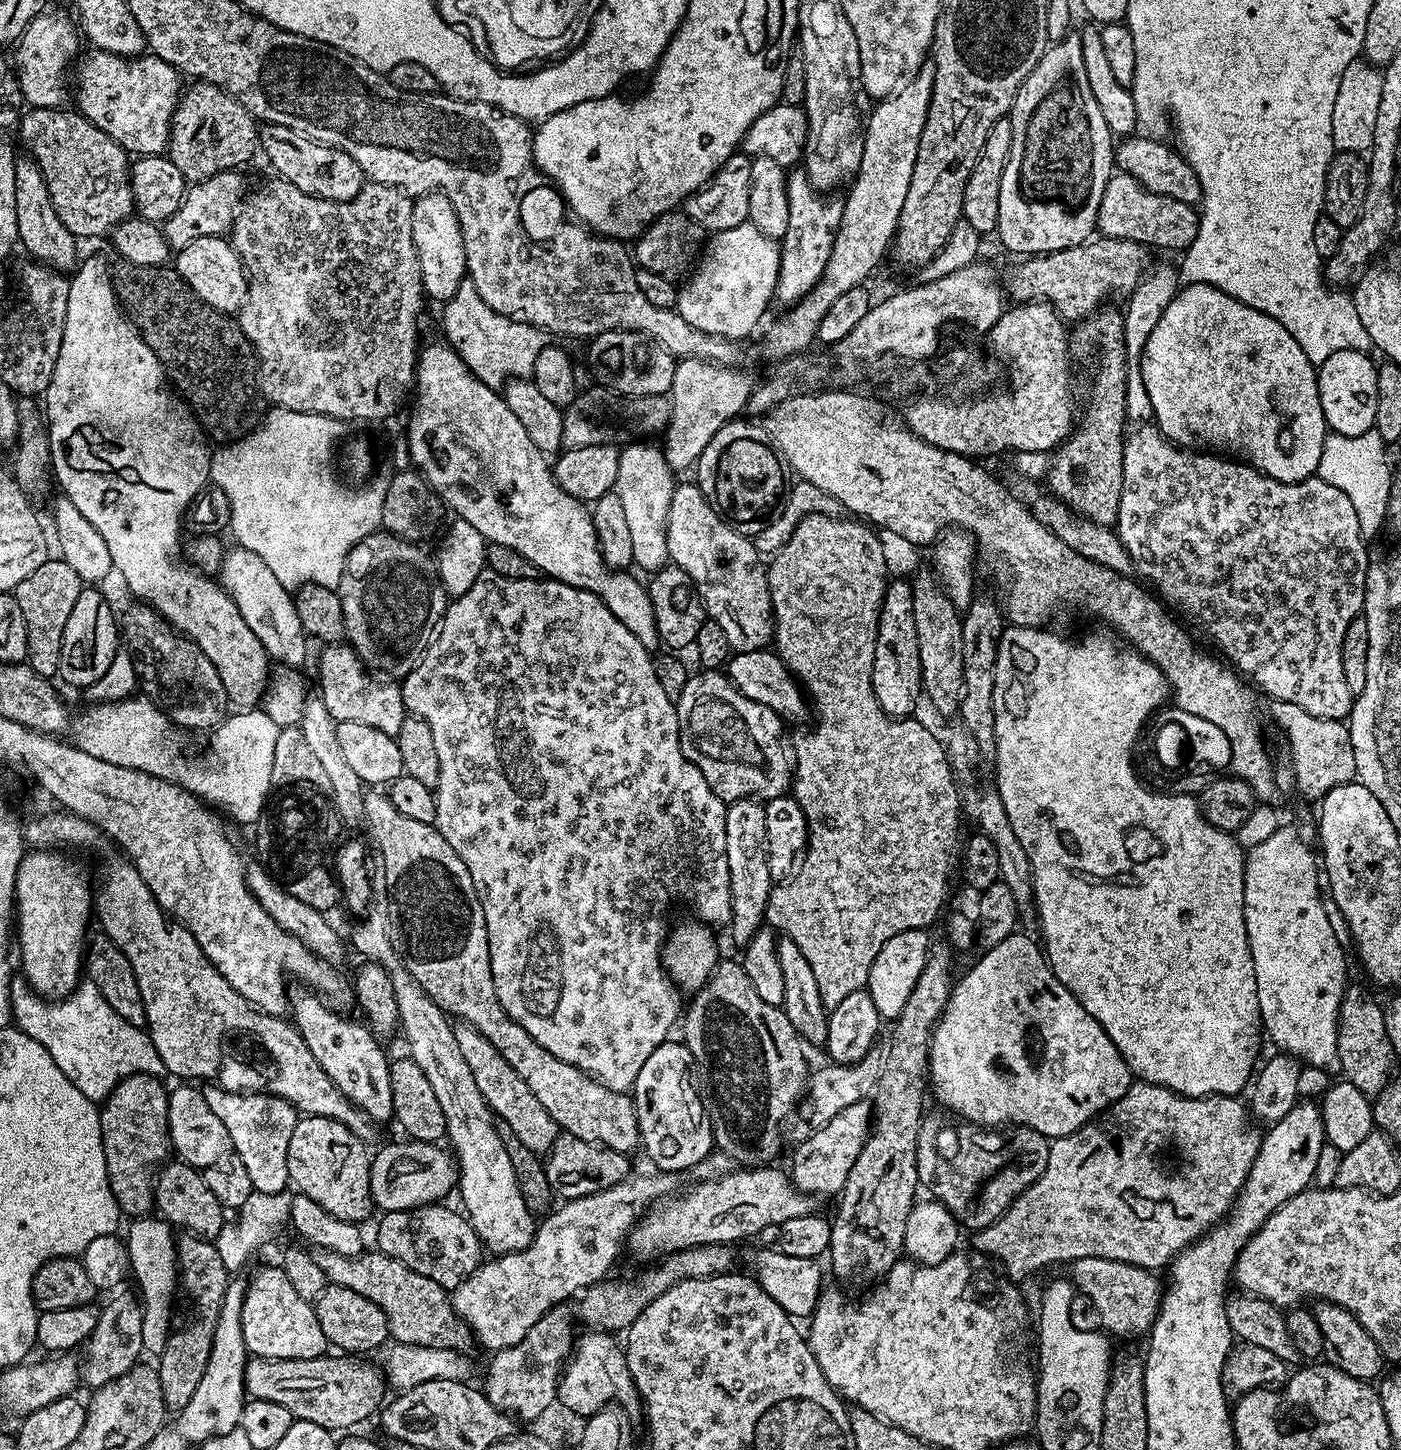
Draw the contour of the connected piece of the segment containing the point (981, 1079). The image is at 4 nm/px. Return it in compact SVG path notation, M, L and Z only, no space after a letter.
M1013 934L1005 938L1002 942L998 942L998 946L987 949L983 953L984 957L965 974L964 977L957 979L952 986L952 993L948 996L948 1001L944 1007L944 1012L940 1015L940 1021L936 1023L936 1029L932 1031L932 1045L928 1051L928 1070L930 1073L930 1092L936 1095L936 1100L941 1109L947 1110L953 1117L959 1118L961 1121L967 1122L973 1126L979 1126L979 1124L988 1124L984 1126L1023 1126L1026 1128L1033 1128L1038 1130L1044 1136L1049 1138L1055 1138L1057 1136L1069 1136L1071 1132L1076 1132L1083 1124L1088 1123L1097 1114L1103 1113L1105 1108L1117 1100L1122 1098L1122 1094L1126 1094L1129 1084L1133 1083L1134 1077L1131 1072L1128 1071L1126 1062L1122 1058L1122 1054L1118 1054L1118 1050L1114 1046L1114 1042L1110 1042L1110 1038L1102 1030L1102 1026L1094 1018L1090 1018L1090 1014L1086 1014L1086 1010L1082 1010L1082 1006L1074 998L1074 994L1070 994L1070 990L1066 990L1066 986L1062 986L1062 982L1058 982L1058 978L1054 978L1054 974L1050 970L1047 959L1042 951L1041 945L1036 944L1028 936L1020 936L1021 934Z

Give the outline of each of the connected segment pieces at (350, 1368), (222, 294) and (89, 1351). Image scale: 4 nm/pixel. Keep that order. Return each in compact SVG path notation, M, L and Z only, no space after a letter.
M325 1354L305 1360L252 1356L245 1366L244 1387L251 1399L278 1402L295 1419L314 1422L329 1430L352 1430L355 1424L372 1415L373 1419L386 1400L386 1380L381 1369L356 1360L359 1359L348 1354Z
M224 236L194 238L190 246L179 249L174 256L176 273L194 290L203 304L209 304L215 312L239 313L248 293L248 276L244 273L238 254Z
M120 1290L116 1296L101 1307L98 1324L85 1341L81 1357L81 1379L91 1389L101 1388L109 1384L114 1378L120 1377L135 1365L143 1355L144 1343L142 1342L142 1312L143 1307L137 1293Z

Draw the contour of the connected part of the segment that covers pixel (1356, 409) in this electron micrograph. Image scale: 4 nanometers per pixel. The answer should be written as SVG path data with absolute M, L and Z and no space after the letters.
M1338 350L1326 358L1324 364L1319 365L1316 381L1318 382L1318 394L1322 402L1322 414L1328 423L1329 429L1338 435L1360 435L1375 429L1374 414L1378 410L1378 374L1377 365L1372 364L1371 355L1368 352L1355 352L1354 350Z

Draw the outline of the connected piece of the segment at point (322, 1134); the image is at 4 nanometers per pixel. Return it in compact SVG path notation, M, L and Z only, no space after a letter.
M301 1115L294 1126L294 1134L290 1134L290 1146L286 1154L286 1166L291 1187L299 1195L314 1198L322 1210L334 1214L334 1218L342 1218L351 1224L364 1222L371 1212L372 1203L372 1162L369 1145L348 1129L342 1122L325 1116Z

